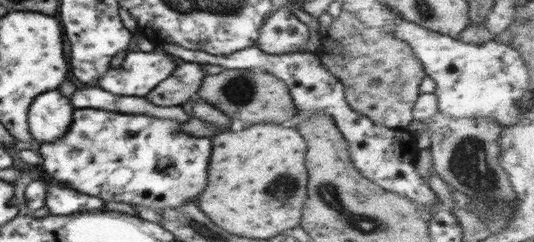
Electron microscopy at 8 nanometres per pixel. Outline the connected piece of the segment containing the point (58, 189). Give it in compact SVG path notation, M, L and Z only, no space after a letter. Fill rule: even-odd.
M47 178L47 206L49 215L67 216L83 211L98 211L104 206L104 200L99 196L82 194L72 187L63 186Z

